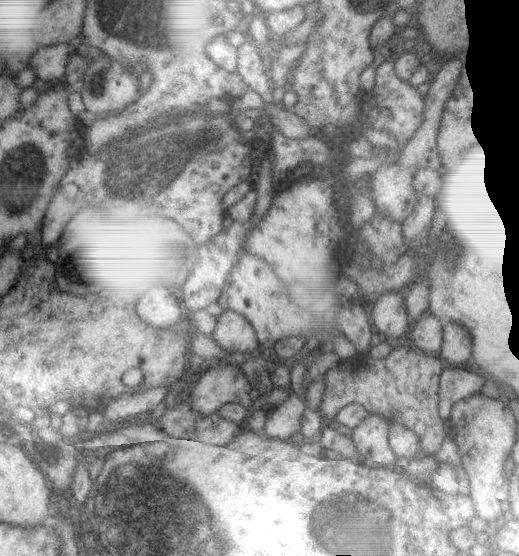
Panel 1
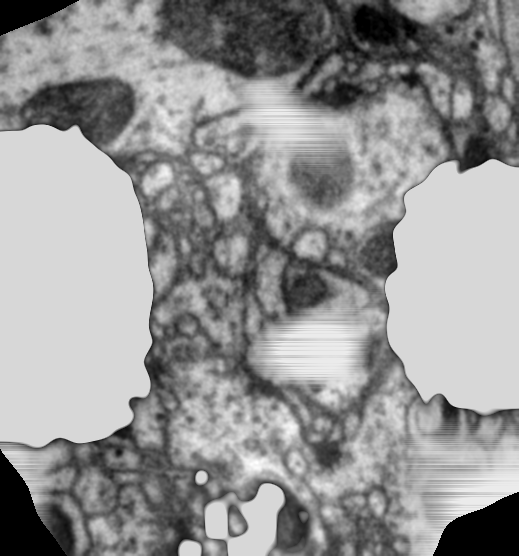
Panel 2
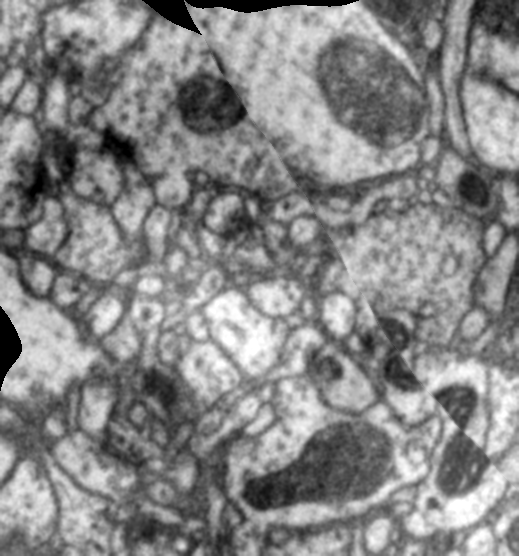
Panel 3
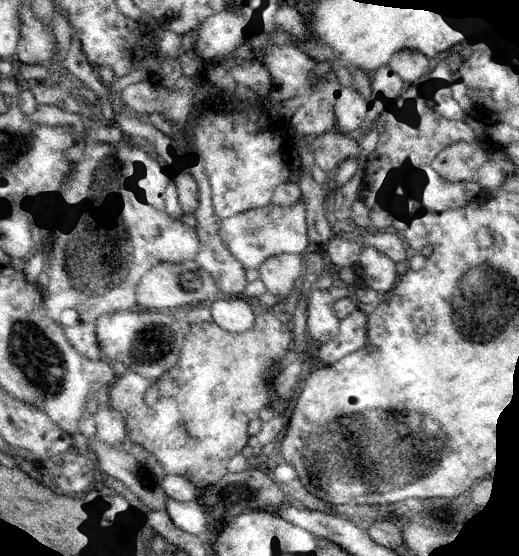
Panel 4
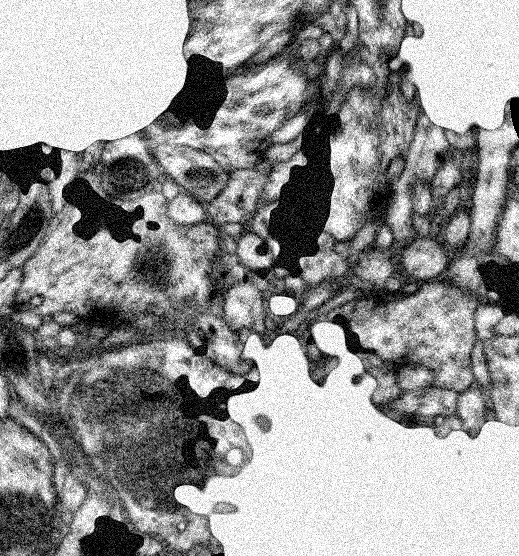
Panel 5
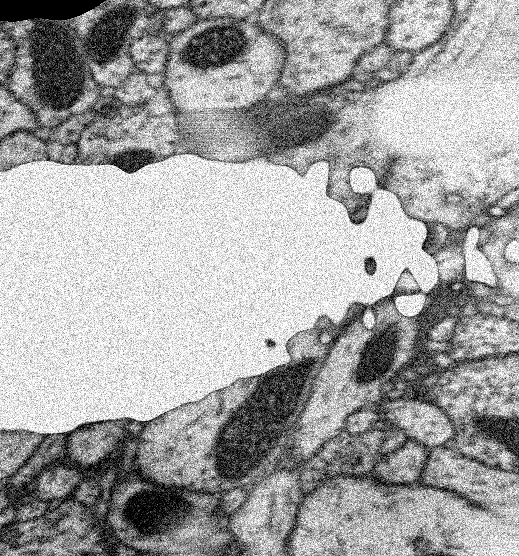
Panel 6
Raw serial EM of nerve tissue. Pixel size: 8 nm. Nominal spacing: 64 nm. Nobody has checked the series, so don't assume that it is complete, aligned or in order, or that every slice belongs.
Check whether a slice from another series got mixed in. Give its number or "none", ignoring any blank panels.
6

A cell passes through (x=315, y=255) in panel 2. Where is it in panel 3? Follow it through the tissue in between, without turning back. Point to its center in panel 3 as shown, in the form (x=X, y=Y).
(x=337, y=316)

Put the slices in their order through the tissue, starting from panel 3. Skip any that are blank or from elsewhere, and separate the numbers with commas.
3, 4, 1, 5, 2

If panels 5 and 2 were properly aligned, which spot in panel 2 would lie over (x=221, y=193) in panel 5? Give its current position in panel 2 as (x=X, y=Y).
(x=290, y=281)

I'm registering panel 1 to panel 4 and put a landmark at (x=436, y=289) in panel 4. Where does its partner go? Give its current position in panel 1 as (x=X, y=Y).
(x=335, y=482)

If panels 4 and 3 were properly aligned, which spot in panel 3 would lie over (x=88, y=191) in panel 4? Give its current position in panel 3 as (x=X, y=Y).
(x=294, y=501)

